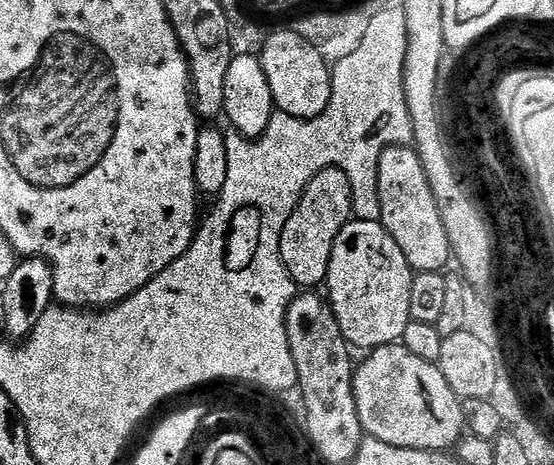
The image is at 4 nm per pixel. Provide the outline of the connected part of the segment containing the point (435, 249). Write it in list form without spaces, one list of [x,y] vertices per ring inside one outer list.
[[[393,145],[383,151],[379,159],[379,207],[380,223],[399,243],[399,251],[407,255],[407,263],[414,274],[439,273],[448,270],[453,248],[447,239],[447,227],[443,227],[443,215],[431,195],[431,183],[427,183],[427,171],[419,159],[416,148]]]

